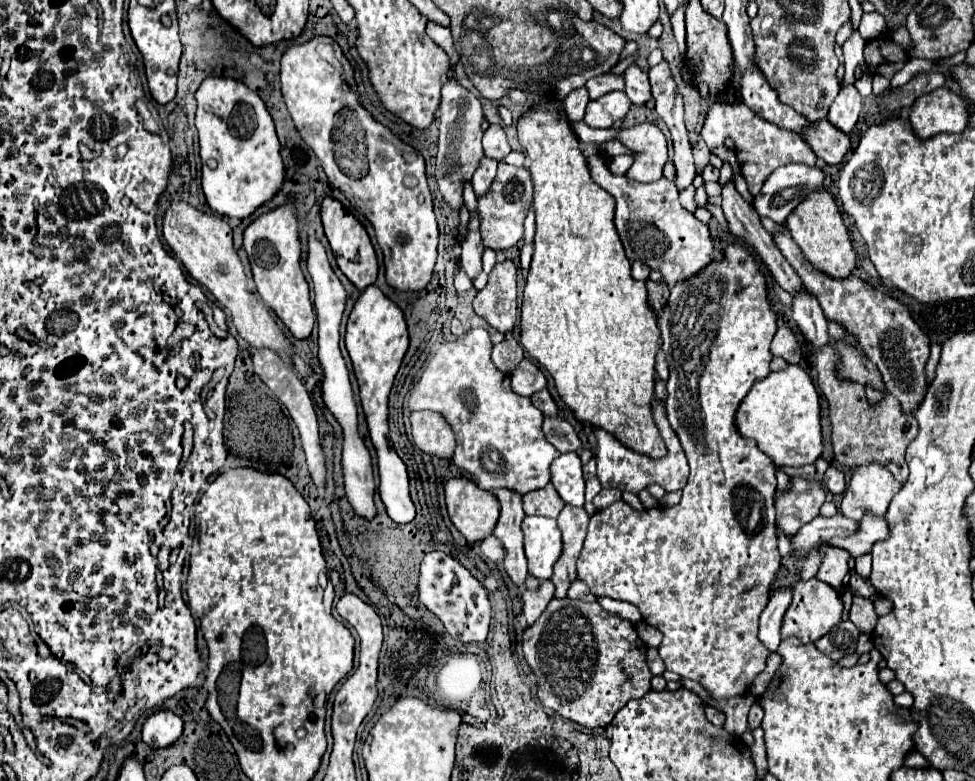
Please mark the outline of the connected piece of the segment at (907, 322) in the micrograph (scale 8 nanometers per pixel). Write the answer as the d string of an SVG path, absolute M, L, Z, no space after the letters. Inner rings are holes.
M784 230L782 234L774 234L774 242L784 254L784 258L790 262L790 266L798 272L798 276L802 278L802 284L810 288L814 296L818 296L818 302L822 304L826 318L844 324L852 334L858 336L860 346L864 348L866 356L878 366L886 382L886 394L896 396L902 408L906 408L906 412L914 412L914 404L920 404L926 394L924 364L930 356L930 340L912 320L908 308L900 304L896 298L886 296L880 290L874 290L870 284L866 284L864 280L856 276L832 278L816 270L804 258L802 250L794 244L788 230Z

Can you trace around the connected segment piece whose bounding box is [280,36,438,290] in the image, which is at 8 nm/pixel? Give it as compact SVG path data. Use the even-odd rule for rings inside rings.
M314 36L304 44L288 46L282 54L282 94L300 136L314 150L330 184L340 188L352 206L372 222L384 254L388 284L398 290L422 290L432 278L438 246L424 158L360 104L350 80L354 80L354 68L330 36ZM406 176L414 176L416 186L406 186Z

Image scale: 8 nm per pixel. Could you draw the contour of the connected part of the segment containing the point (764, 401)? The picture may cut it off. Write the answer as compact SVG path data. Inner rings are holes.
M788 364L784 370L770 372L766 378L756 380L738 408L736 424L738 432L754 438L776 466L814 464L824 450L820 396L810 374L798 364Z

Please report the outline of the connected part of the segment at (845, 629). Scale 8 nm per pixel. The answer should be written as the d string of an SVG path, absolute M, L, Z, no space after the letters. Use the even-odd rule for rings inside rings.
M844 620L842 624L838 624L838 628L832 628L826 636L822 636L820 640L816 640L814 644L830 660L838 662L840 658L856 652L858 636L860 636L858 628L850 620Z

